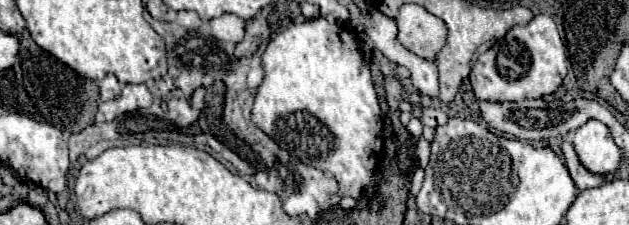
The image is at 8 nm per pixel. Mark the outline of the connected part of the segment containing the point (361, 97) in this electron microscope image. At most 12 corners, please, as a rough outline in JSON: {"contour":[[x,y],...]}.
{"contour":[[348,24],[270,40],[254,124],[358,200],[382,112]]}

